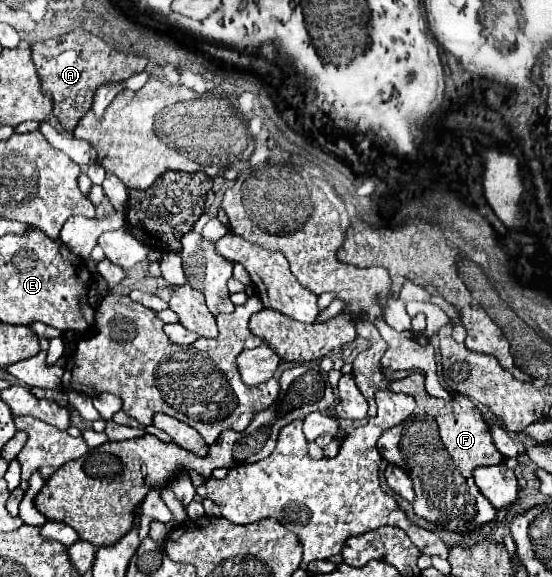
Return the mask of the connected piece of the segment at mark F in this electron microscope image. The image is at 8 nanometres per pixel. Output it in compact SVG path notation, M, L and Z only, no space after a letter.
M358 320L356 330L358 336L370 340L370 348L356 356L352 368L352 376L370 404L368 416L374 416L374 392L378 390L406 392L414 396L418 404L418 408L406 422L396 424L378 438L378 450L382 458L390 464L402 466L402 470L406 470L414 482L414 512L430 522L436 522L460 534L470 532L470 528L478 528L486 522L492 522L496 518L496 508L478 492L478 486L472 478L472 470L478 466L500 464L502 454L494 444L490 428L484 422L478 406L462 394L456 394L452 400L440 400L430 396L424 388L422 372L412 372L404 380L386 380L378 360L384 352L376 350L384 348L384 338L380 336L378 328L368 320Z

